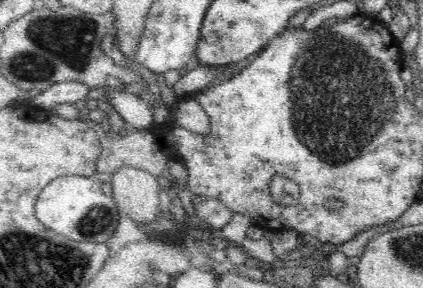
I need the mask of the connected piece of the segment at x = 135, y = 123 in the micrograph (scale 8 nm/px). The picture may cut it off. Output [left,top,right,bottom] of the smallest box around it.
[105,92,154,129]

